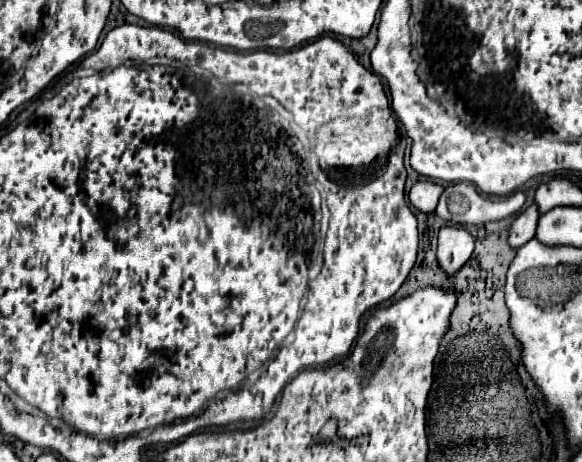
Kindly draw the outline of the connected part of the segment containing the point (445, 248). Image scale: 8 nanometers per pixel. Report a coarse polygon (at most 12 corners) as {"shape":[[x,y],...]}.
{"shape":[[464,228],[438,232],[438,264],[456,274],[472,256],[474,238]]}

